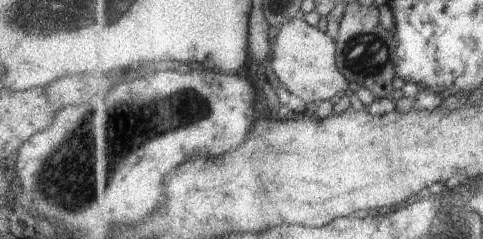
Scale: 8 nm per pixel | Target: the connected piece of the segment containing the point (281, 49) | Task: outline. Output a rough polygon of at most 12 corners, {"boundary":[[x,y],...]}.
{"boundary":[[301,16],[284,24],[270,59],[304,101],[351,93],[338,41]]}

